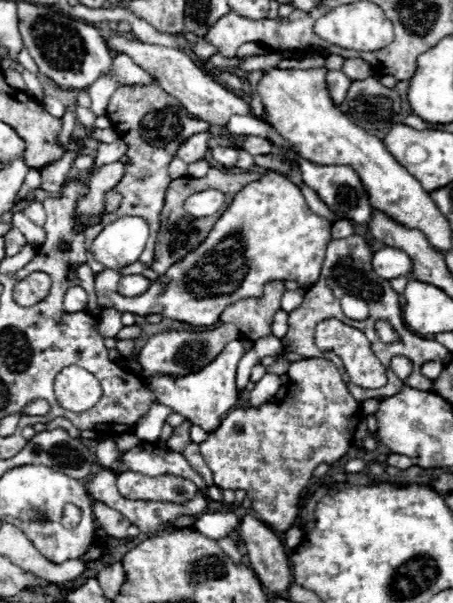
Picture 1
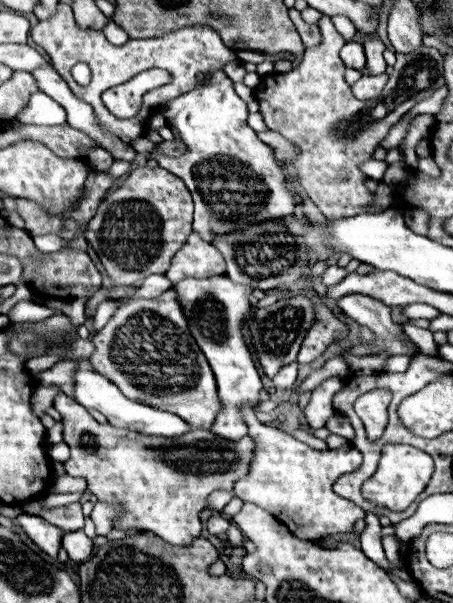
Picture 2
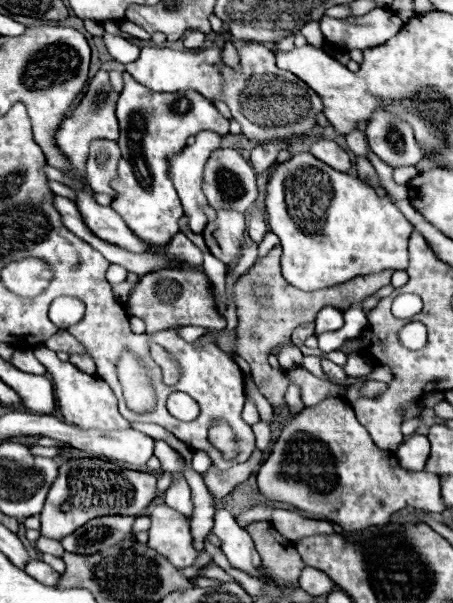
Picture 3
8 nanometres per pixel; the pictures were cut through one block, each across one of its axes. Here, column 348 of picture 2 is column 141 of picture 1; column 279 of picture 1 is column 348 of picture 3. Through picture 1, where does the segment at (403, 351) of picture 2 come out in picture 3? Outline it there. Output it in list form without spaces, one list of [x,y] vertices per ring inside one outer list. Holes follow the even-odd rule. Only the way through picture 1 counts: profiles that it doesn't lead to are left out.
[[[310,152],[294,154],[288,162],[276,164],[276,172],[268,180],[266,212],[268,224],[282,242],[282,276],[288,284],[314,292],[344,284],[356,276],[376,274],[382,270],[406,270],[408,266],[408,240],[412,224],[390,202],[388,196],[378,196],[374,188],[346,172],[336,172],[328,164],[314,158]]]

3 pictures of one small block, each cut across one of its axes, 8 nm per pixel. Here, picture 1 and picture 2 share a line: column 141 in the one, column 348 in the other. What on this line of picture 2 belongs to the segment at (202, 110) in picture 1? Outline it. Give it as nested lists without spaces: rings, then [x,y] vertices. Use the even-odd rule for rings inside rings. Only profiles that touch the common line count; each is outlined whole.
[[[350,40],[350,42],[346,42],[346,44],[342,46],[342,50],[340,50],[340,58],[344,60],[344,64],[346,64],[348,68],[356,68],[356,70],[364,68],[364,64],[366,64],[362,44],[352,42],[352,40]]]

